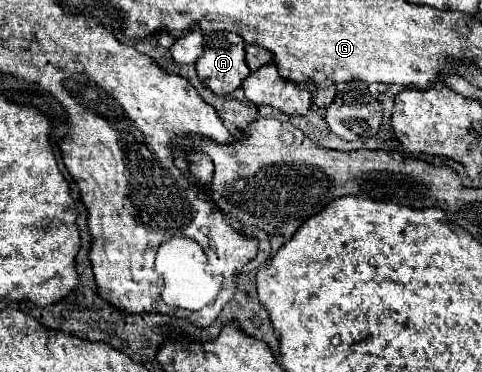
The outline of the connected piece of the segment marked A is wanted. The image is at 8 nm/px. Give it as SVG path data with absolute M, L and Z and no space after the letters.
M238 33L204 35L204 53L196 61L200 79L216 95L230 95L250 75L244 57L244 41Z

